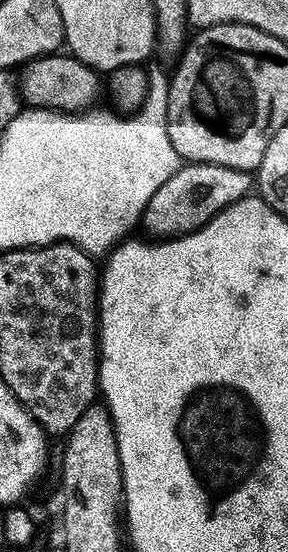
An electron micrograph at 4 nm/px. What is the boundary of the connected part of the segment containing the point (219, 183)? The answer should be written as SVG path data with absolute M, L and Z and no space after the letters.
M181 163L176 173L171 174L166 182L155 191L145 206L142 228L156 238L175 238L196 232L206 222L210 222L222 210L231 204L245 199L248 191L253 191L254 176L252 172L234 170L230 166L213 164Z

